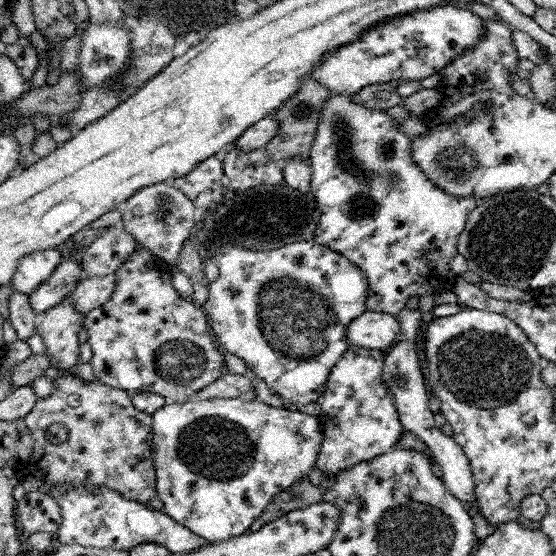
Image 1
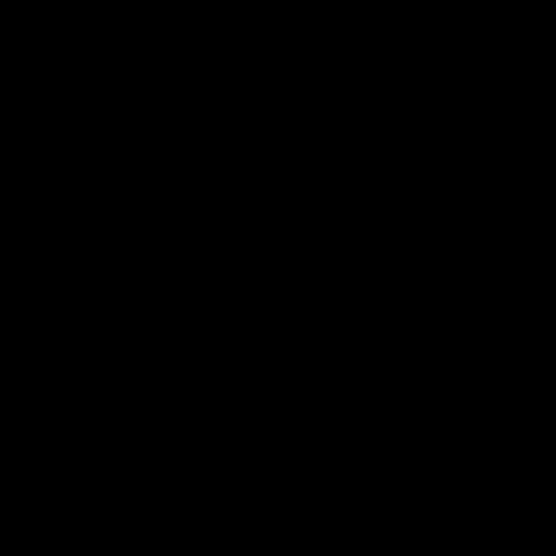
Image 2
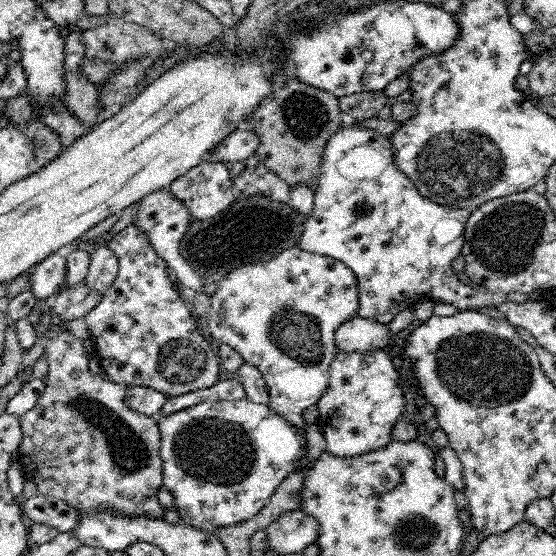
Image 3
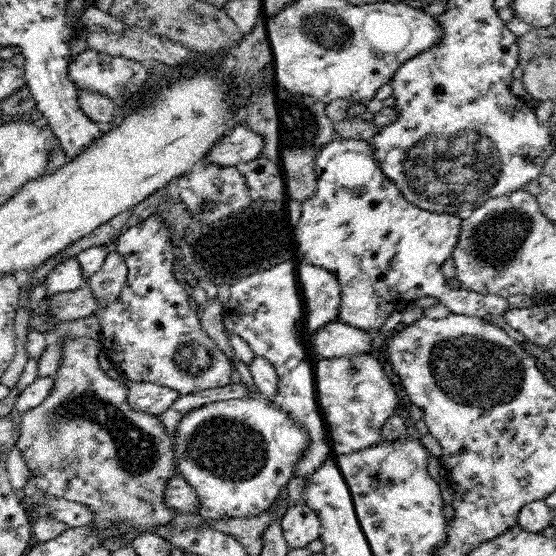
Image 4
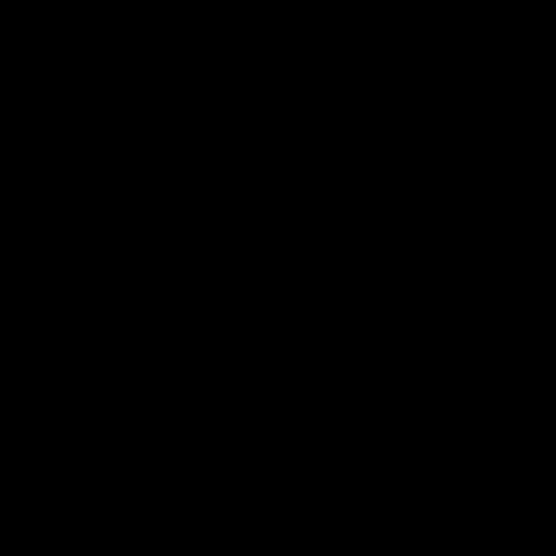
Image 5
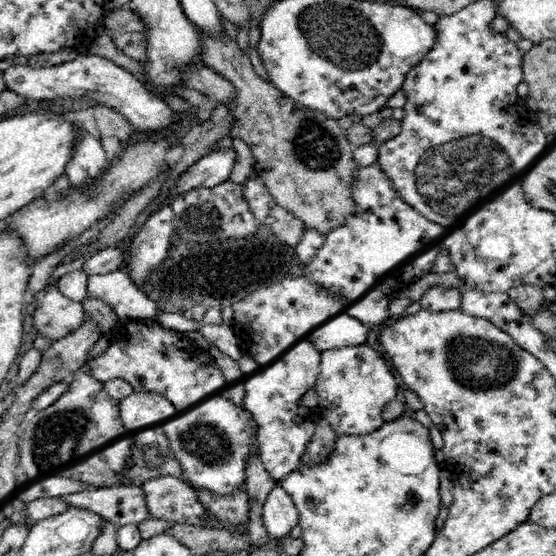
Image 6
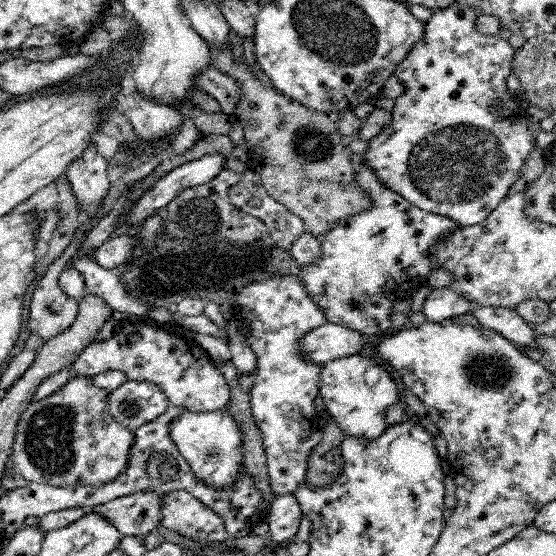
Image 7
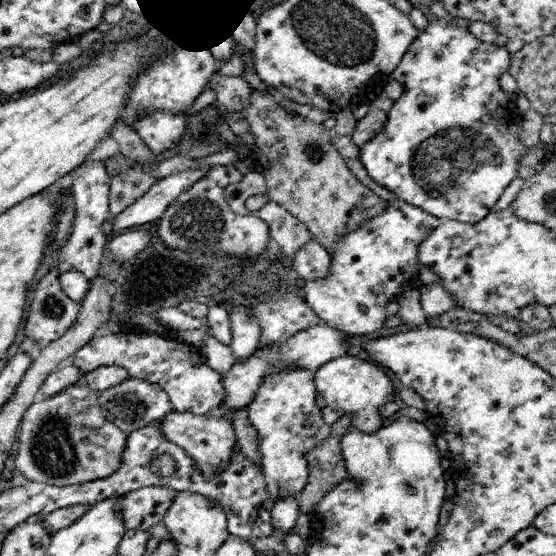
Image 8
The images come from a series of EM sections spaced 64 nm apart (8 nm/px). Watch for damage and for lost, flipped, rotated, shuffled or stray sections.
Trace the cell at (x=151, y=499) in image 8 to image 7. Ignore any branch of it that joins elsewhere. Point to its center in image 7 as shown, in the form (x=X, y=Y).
(x=136, y=515)

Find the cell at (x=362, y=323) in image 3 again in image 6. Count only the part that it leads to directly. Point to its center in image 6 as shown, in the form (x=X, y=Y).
(x=332, y=330)

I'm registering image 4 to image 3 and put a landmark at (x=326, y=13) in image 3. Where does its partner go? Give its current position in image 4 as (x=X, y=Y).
(x=315, y=16)

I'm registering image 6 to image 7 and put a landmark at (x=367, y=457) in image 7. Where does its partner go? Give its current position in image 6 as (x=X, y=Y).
(x=361, y=448)

